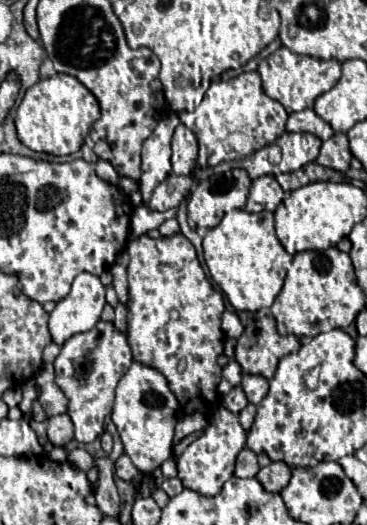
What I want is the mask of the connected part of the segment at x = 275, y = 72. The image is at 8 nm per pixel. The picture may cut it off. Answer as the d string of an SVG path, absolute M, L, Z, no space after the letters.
M278 48L274 54L270 54L266 60L260 62L258 72L262 76L262 88L264 92L280 102L288 114L302 112L306 108L312 108L316 98L326 94L336 86L340 80L340 62L338 60L318 60L312 56L300 56L290 52L288 48Z

